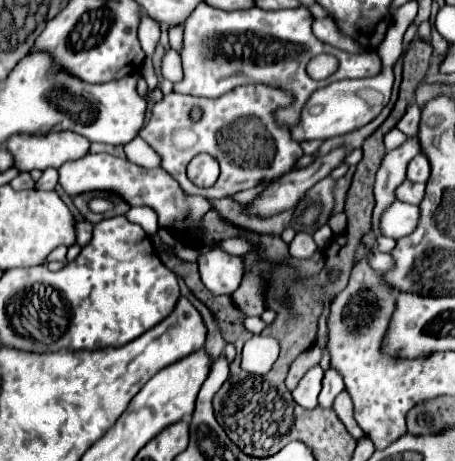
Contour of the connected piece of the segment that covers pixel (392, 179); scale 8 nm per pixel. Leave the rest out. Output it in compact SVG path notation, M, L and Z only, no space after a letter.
M408 137L402 147L396 147L394 151L388 151L382 159L382 165L376 173L374 183L374 195L376 195L376 207L374 207L374 233L378 235L376 223L382 215L382 211L396 199L394 189L406 179L406 165L408 161L420 153L420 145L416 137Z

